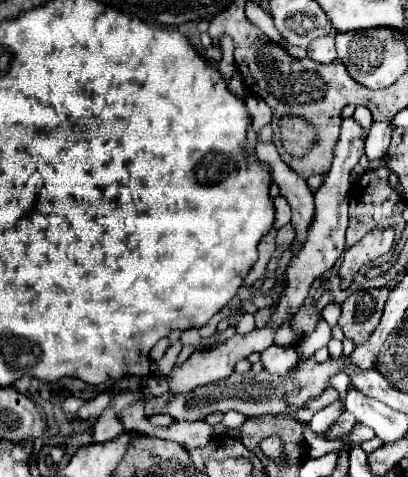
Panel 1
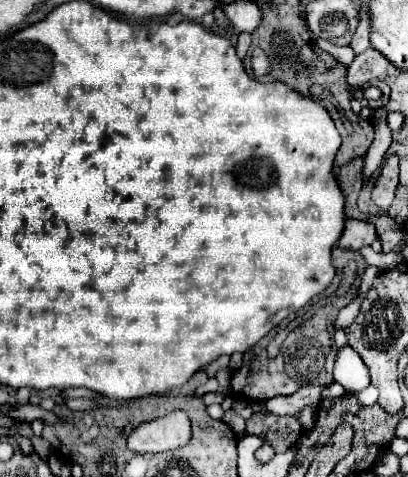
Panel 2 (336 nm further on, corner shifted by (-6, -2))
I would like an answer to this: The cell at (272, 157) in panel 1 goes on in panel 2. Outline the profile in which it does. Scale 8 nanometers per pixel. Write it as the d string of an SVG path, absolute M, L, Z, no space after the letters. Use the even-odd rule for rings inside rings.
M347 220L345 230L337 246L347 248L347 250L361 250L363 246L369 246L377 238L375 226L371 222L363 220Z

